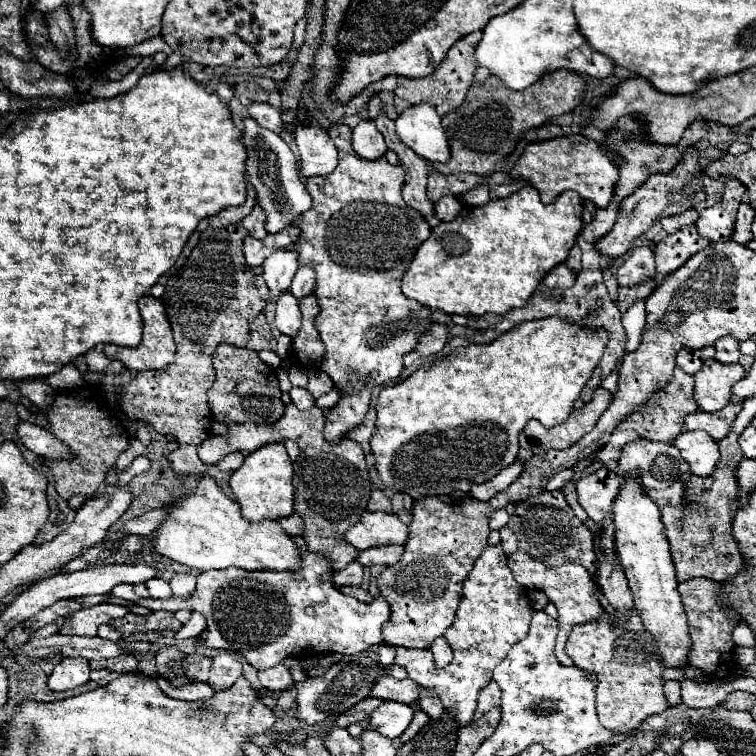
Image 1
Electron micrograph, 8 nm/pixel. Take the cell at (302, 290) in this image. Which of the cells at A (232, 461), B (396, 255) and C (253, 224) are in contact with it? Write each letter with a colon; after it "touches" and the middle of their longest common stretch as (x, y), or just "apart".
A: apart
B: touches (315, 275)
C: apart

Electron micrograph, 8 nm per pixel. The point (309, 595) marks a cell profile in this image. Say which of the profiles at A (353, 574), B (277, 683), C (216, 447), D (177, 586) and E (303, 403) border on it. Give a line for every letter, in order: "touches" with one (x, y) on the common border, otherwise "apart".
A: touches (333, 581)
B: touches (272, 666)
C: touches (323, 556)
D: touches (192, 592)
E: apart

